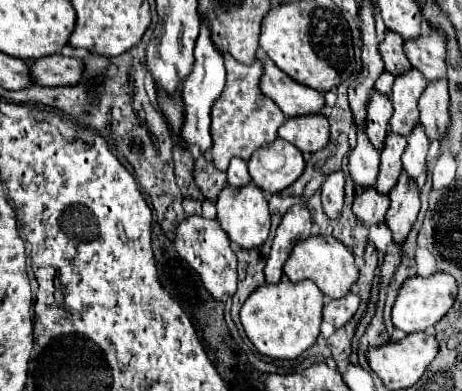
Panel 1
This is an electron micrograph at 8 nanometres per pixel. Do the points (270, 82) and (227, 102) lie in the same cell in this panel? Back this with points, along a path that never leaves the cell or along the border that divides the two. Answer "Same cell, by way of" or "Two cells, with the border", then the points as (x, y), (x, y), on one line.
Two cells, with the border (257, 60), (261, 61), (263, 65), (263, 75), (259, 82), (261, 92), (279, 106), (286, 118)

